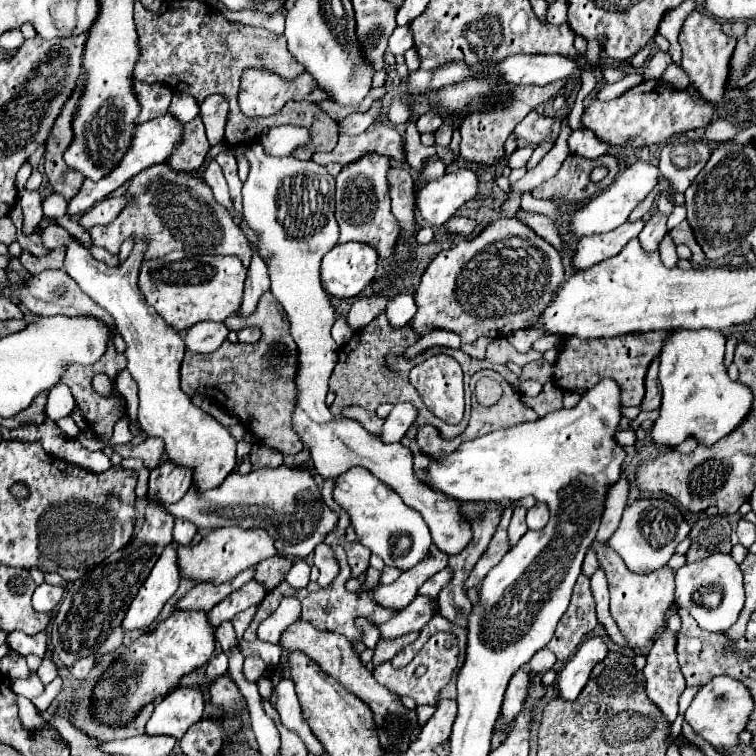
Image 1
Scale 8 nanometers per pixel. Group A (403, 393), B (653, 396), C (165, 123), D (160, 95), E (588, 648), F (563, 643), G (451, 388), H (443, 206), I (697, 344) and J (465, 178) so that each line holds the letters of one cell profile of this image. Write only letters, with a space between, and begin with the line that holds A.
A
B
C
D
E
F
G
H J
I

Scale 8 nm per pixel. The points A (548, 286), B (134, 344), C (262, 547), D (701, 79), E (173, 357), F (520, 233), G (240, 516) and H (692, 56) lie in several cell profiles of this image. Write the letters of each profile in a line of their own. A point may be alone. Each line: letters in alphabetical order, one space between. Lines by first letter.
A F
B E
C
D H
G

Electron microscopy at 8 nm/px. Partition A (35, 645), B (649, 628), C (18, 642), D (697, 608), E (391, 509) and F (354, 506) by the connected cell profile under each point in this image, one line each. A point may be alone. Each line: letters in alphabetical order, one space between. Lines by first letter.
A C
B
D
E F

